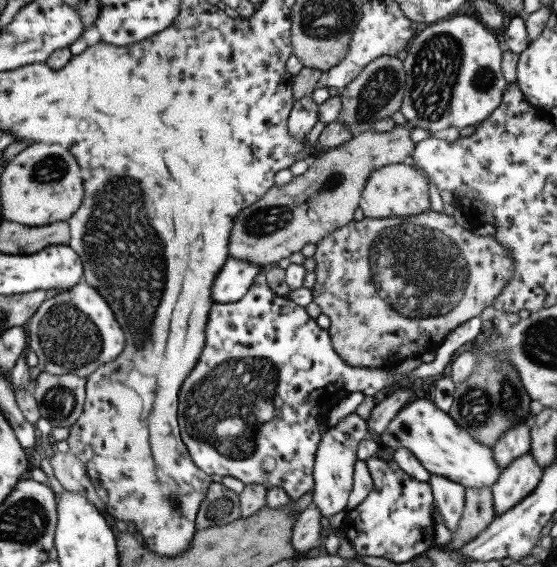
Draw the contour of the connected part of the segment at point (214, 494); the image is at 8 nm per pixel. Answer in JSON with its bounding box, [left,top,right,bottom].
[195,483,240,530]

